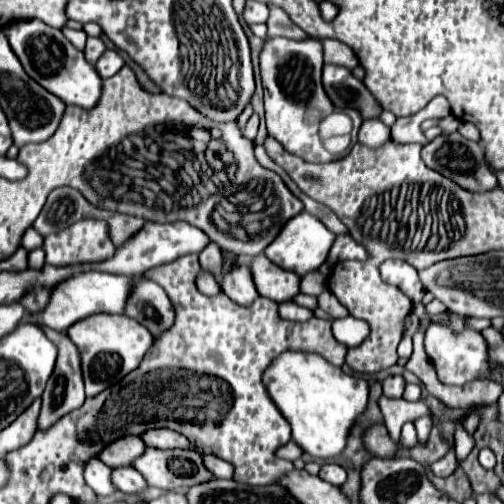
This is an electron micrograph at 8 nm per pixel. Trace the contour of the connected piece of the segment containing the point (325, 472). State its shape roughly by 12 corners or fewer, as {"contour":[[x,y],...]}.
{"contour":[[339,464],[321,466],[319,478],[341,486],[347,478]]}

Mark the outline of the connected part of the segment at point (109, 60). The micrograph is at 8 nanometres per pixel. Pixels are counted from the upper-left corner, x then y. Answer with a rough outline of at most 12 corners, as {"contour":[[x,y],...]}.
{"contour":[[105,50],[95,64],[101,78],[111,78],[123,66],[115,50]]}

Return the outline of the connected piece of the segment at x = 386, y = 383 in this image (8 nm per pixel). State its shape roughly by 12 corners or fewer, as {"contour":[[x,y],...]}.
{"contour":[[403,376],[383,380],[383,396],[401,398],[405,388]]}

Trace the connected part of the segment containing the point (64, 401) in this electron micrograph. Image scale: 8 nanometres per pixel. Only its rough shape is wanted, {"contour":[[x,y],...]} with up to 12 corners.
{"contour":[[43,330],[57,364],[43,392],[39,430],[85,402],[81,358],[63,332]]}

